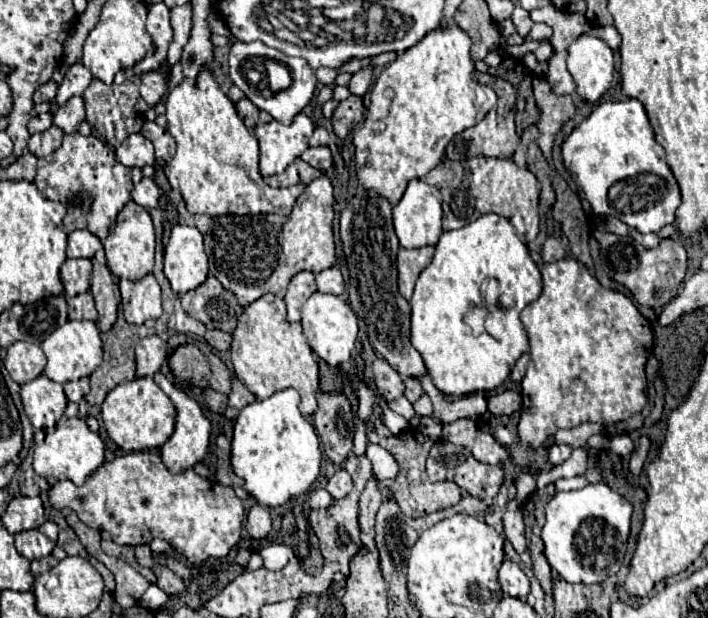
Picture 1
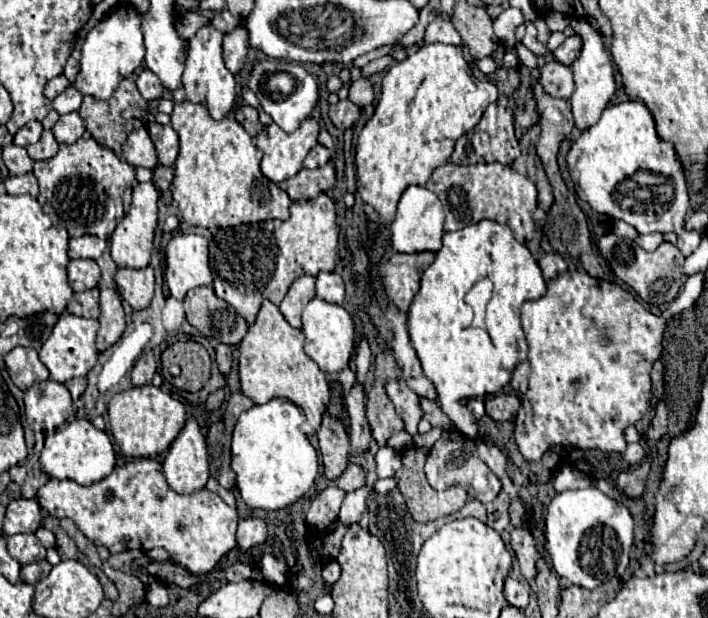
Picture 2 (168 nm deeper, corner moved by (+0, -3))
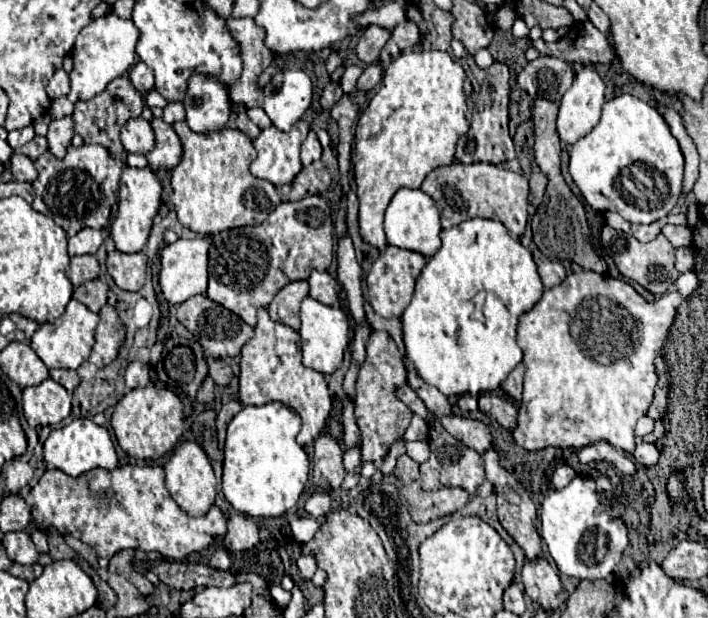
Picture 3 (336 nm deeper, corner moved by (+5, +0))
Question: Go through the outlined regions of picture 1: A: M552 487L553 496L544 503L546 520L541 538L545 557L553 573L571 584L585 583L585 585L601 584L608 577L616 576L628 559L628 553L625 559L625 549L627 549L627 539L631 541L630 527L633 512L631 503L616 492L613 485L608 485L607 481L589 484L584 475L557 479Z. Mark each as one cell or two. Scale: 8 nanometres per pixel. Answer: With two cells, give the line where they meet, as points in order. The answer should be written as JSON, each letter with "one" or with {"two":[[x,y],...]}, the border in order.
{"A":{"two":[[588,484],[571,490],[554,491]]}}

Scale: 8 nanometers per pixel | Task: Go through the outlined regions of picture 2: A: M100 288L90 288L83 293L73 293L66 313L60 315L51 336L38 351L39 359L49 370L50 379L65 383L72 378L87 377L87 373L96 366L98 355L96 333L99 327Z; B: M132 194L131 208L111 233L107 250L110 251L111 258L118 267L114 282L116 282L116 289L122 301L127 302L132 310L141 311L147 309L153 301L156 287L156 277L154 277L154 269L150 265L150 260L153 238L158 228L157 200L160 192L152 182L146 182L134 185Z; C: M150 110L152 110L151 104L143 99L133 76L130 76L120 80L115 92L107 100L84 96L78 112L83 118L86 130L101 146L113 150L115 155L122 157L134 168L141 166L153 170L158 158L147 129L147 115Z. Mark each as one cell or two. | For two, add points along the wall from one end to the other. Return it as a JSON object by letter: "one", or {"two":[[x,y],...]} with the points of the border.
{"A":{"two":[[66,313],[82,316],[97,319]]},"B":{"two":[[150,265],[140,269],[118,268]]},"C":{"two":[[146,127],[140,126],[136,128],[124,140],[121,144],[122,156]]}}

